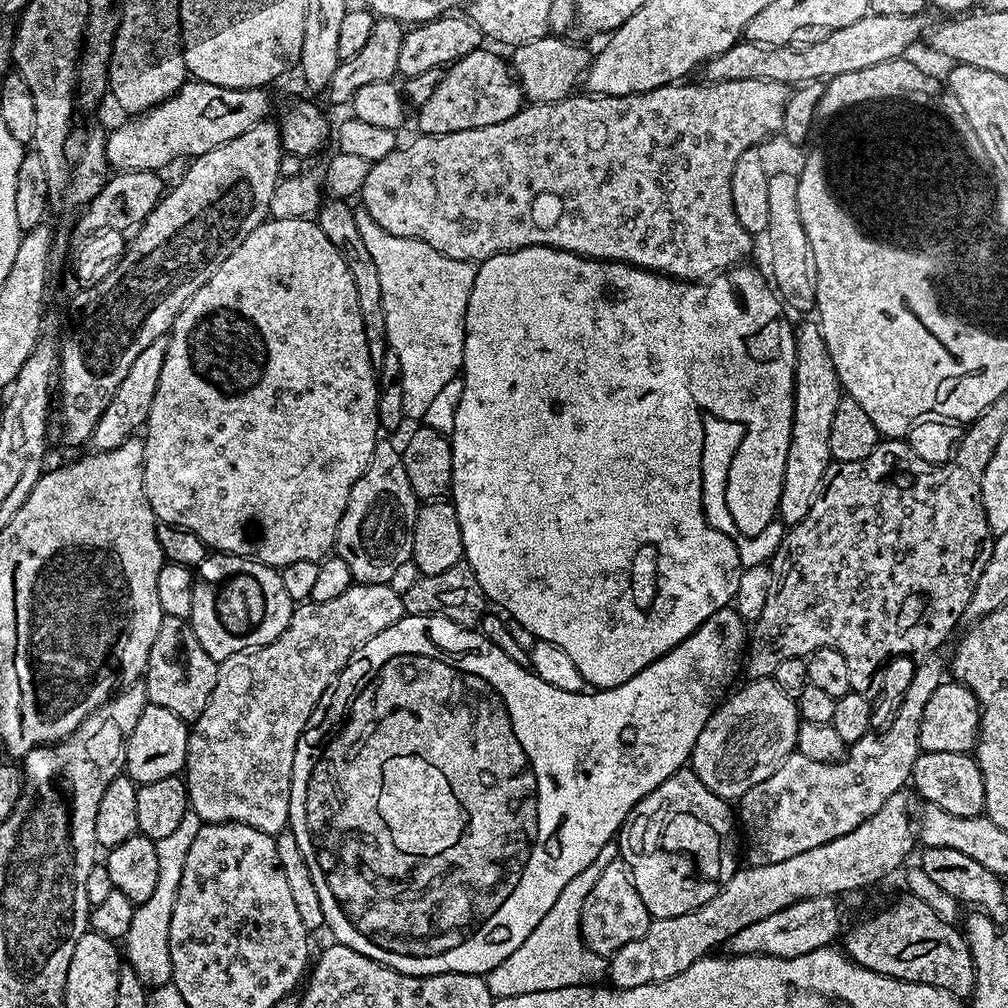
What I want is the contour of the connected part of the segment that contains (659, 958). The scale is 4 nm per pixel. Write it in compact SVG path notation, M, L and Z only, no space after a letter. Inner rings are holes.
M900 794L891 796L882 806L882 810L866 818L866 822L862 822L850 834L842 834L842 838L834 838L822 846L814 846L814 850L794 854L794 858L786 858L786 862L774 862L770 866L753 864L737 867L730 882L726 882L722 890L714 894L714 898L710 898L710 902L698 906L698 910L678 914L678 918L653 920L642 938L626 942L626 946L622 946L622 950L618 950L608 960L607 979L611 987L633 988L666 982L682 974L682 970L690 970L696 960L703 960L713 950L719 949L716 948L719 944L720 947L727 945L729 938L738 934L738 930L743 930L754 922L762 922L762 918L770 918L770 914L778 914L778 910L794 902L815 896L839 897L840 892L856 892L859 888L868 888L871 884L886 879L891 872L899 873L905 867L904 859L912 852L912 840L914 844L914 828L912 832L912 824L908 821L908 804L902 797Z

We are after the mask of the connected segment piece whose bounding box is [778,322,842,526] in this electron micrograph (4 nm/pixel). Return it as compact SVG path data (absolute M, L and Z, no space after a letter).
M819 323L804 324L795 329L796 365L794 366L794 384L792 385L792 429L790 446L786 450L786 470L779 482L782 494L779 519L791 526L802 522L810 514L810 506L818 495L828 465L830 454L830 425L834 419L834 410L838 407L842 395L840 379L834 370L834 362L826 350L824 335Z

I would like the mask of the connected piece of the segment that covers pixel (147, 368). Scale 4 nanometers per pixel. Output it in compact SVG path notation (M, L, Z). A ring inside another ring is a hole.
M159 336L142 350L142 354L138 354L138 358L134 358L134 362L130 362L126 378L118 382L118 390L94 427L90 444L95 451L105 452L114 446L122 446L122 442L133 439L147 425L150 406L154 406L154 390L158 390L158 378L162 378L162 362L166 362L167 349L168 337Z

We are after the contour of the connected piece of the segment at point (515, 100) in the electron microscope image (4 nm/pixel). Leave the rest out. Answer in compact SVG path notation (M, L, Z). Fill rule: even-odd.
M481 46L466 58L447 65L444 78L434 86L430 98L419 105L416 124L425 136L454 134L458 130L478 130L514 118L525 103L524 92L512 74L512 69L500 56Z

